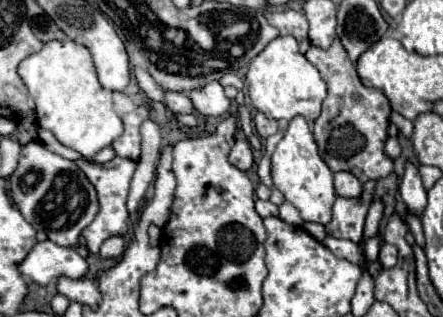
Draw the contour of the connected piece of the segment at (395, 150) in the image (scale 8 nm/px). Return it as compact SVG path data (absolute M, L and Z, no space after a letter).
M389 123L387 128L388 138L385 143L385 153L391 157L391 159L397 159L401 154L401 147L398 141L399 130L393 123Z

